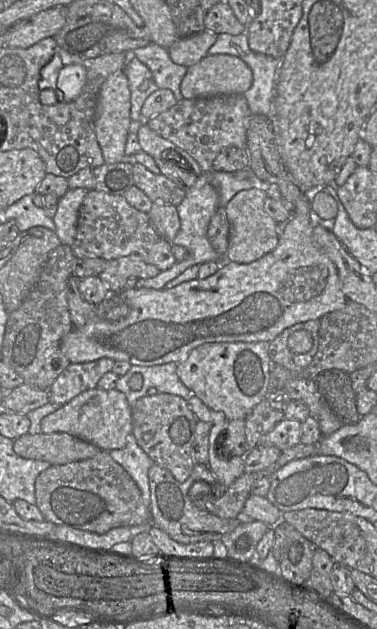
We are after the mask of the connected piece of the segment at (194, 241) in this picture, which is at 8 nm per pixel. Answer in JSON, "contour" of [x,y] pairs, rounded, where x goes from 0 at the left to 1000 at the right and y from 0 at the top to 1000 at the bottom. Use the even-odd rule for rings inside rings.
{"contour":[[[536,273],[525,278],[517,294],[491,304],[485,320],[467,328],[477,348],[477,364],[459,380],[456,388],[491,393],[499,399],[499,409],[483,415],[467,417],[451,428],[427,431],[406,442],[366,445],[363,456],[427,461],[438,456],[440,450],[475,439],[507,423],[533,421],[552,415],[592,418],[589,407],[570,399],[549,378],[554,353],[578,331],[581,308],[554,291],[552,277]]]}

